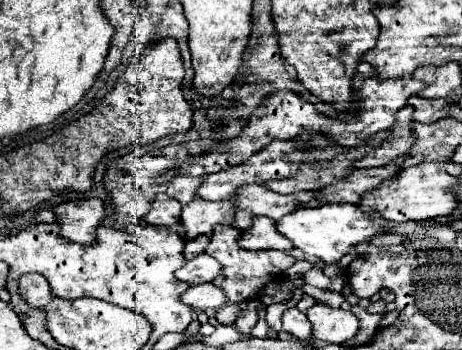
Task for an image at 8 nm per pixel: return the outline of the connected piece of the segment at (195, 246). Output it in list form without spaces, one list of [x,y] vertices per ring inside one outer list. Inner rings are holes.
[[[201,236],[201,238],[195,238],[195,240],[187,240],[185,242],[185,250],[183,250],[185,260],[191,260],[197,254],[201,254],[207,244],[209,244],[209,236]]]

